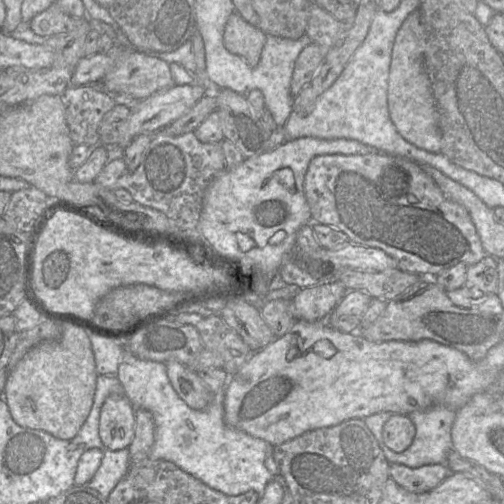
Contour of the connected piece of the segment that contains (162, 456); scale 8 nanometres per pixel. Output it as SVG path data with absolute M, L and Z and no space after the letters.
M125 347L116 377L134 408L148 410L153 416L155 440L149 451L149 459L172 462L210 488L228 496L255 491L261 497L266 485L277 479L265 466L266 452L272 456L273 446L225 424L225 390L212 394L212 400L205 409L194 410L172 387L165 363L139 359Z

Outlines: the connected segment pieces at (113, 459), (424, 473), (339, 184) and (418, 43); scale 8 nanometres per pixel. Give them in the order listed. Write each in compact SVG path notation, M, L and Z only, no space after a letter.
M127 448L117 451L105 449L98 470L86 486L107 498L129 469L130 460Z
M390 464L389 478L402 489L415 494L425 493L438 486L452 473L445 465L425 465L409 468L401 464Z
M385 152L318 155L309 163L303 188L311 221L343 232L352 244L382 249L395 259L402 271L434 277L458 263L470 266L488 255L468 211L447 198L419 164L408 158Z
M419 9L401 24L393 44L388 78L388 111L399 134L409 143L432 153L441 152L438 112L424 65L425 33Z

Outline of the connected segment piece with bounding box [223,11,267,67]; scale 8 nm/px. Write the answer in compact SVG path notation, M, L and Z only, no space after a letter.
M234 11L225 25L223 42L230 53L243 57L250 67L254 67L260 60L266 36Z

